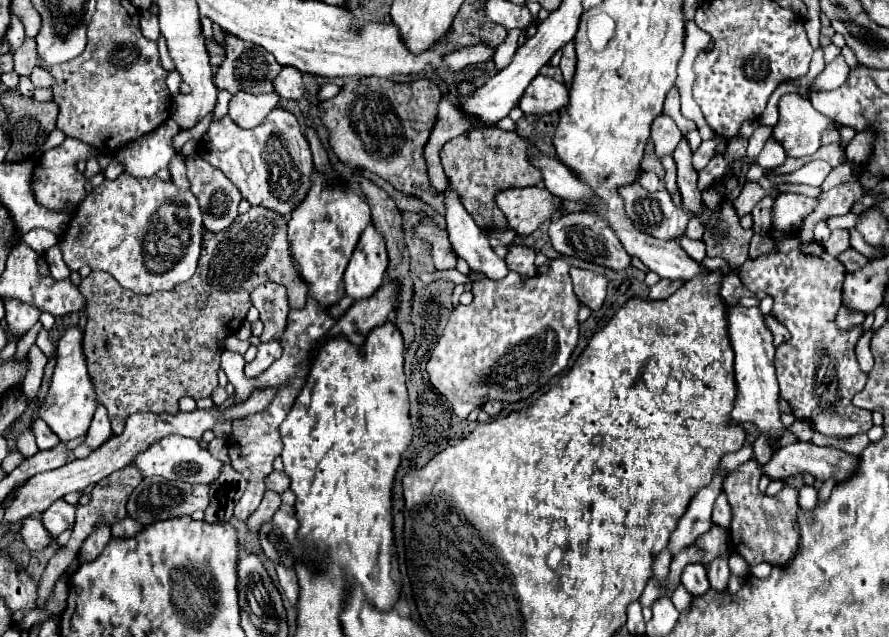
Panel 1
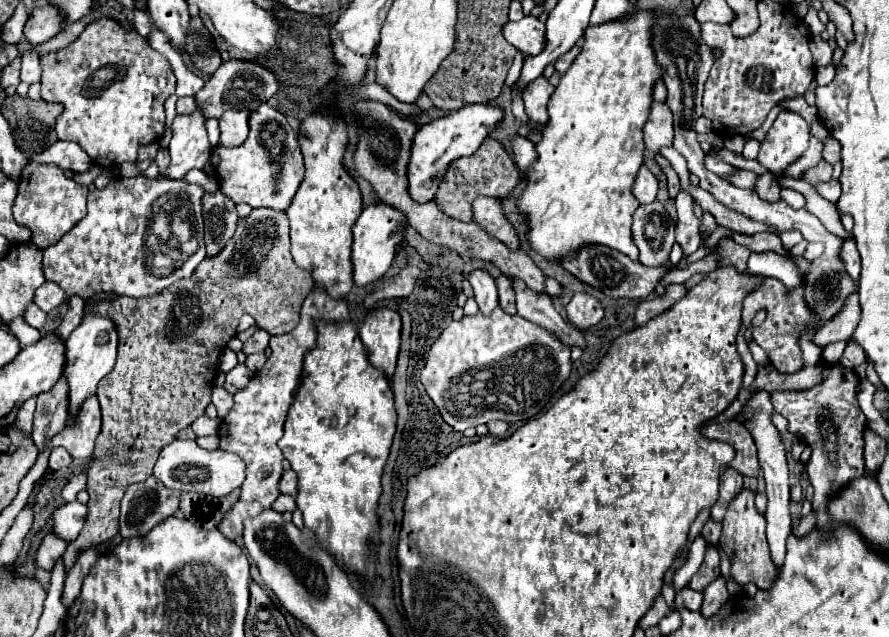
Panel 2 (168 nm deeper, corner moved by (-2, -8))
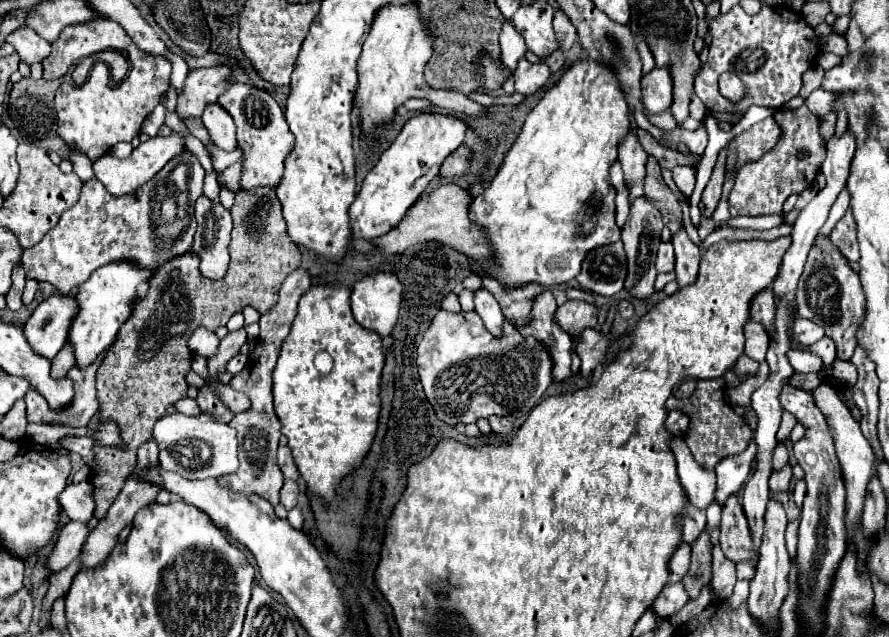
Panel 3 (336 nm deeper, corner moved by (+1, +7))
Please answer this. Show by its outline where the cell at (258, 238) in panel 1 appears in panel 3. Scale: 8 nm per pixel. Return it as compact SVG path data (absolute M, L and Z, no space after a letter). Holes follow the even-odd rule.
M272 187L240 189L230 213L234 217L234 229L230 265L224 279L204 279L198 271L200 259L192 251L166 261L152 277L148 295L134 307L132 317L120 327L114 347L106 353L96 373L100 419L112 417L124 439L124 449L94 445L100 467L92 469L90 481L94 485L94 517L98 521L106 517L112 499L118 497L128 475L134 471L136 451L152 437L154 423L164 417L178 399L186 397L186 371L190 369L192 359L188 337L192 331L198 327L216 331L246 305L252 305L258 313L266 313L276 303L284 277L300 267L302 255L296 243L288 237L282 205Z

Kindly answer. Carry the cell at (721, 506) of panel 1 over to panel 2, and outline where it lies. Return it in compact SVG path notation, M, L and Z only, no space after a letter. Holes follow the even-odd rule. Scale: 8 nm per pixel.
M707 520L703 530L701 530L701 536L709 542L709 544L717 544L719 542L719 536L721 536L721 524L715 522L715 520Z

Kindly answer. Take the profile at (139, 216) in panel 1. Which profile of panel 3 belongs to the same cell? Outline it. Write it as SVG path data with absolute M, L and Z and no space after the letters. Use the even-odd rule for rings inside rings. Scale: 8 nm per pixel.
M184 151L180 157L174 157L152 181L136 189L132 195L114 197L110 195L104 185L94 177L84 183L80 199L74 207L62 213L56 227L52 227L38 245L30 247L22 253L22 267L26 271L26 279L36 281L48 281L52 283L60 293L76 293L76 289L90 277L90 273L102 265L122 261L122 259L134 259L142 267L152 267L158 263L164 263L172 257L184 255L190 251L194 233L196 233L196 219L194 219L194 201L202 195L202 183L204 183L204 169L198 163L198 159ZM188 163L188 227L174 239L174 241L156 241L156 221L154 221L154 205L158 185L164 185L170 177L170 173L180 165Z

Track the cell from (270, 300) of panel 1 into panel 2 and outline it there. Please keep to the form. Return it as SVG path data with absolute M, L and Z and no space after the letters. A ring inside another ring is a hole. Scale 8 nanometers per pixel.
M257 328L257 332L243 344L243 352L245 354L255 354L255 352L265 352L267 344L269 344L271 334L267 334L267 330Z

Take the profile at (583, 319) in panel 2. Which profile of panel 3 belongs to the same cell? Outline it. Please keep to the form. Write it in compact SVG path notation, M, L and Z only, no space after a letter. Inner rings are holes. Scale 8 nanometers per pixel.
M566 301L562 307L558 307L554 321L560 325L562 331L566 331L572 339L580 337L582 329L596 327L598 309L594 305L588 305L584 301Z

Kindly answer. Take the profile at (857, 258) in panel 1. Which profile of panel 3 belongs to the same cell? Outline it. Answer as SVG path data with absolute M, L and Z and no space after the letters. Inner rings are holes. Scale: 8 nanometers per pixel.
M852 209L846 211L846 215L836 223L836 227L830 233L830 241L840 249L840 253L848 261L858 261L858 245L856 245L856 221L852 217Z

